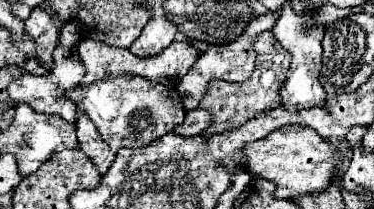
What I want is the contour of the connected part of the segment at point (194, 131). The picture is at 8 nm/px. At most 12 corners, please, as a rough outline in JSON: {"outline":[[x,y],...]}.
{"outline":[[193,109],[171,133],[195,137],[205,129],[211,115]]}

